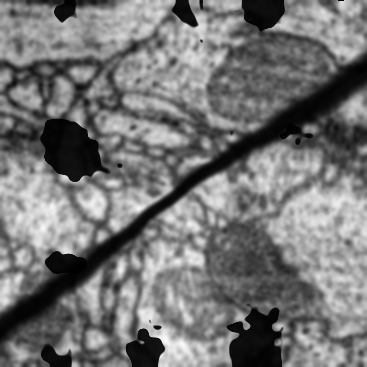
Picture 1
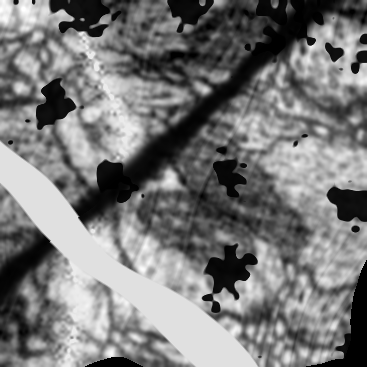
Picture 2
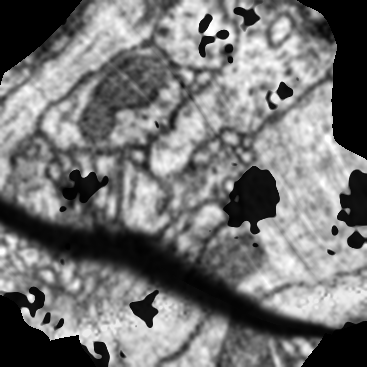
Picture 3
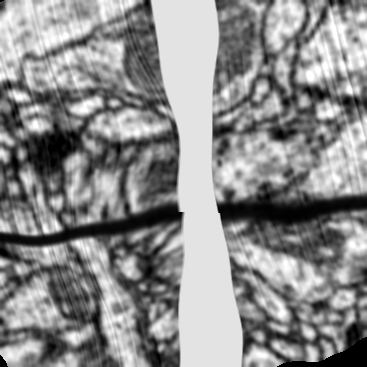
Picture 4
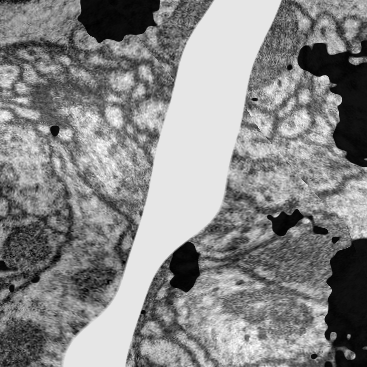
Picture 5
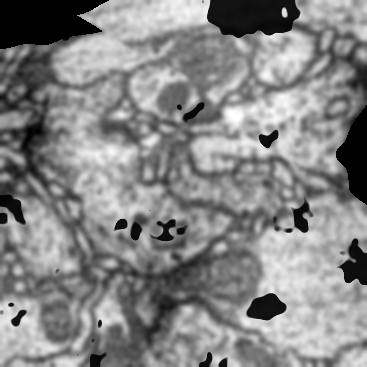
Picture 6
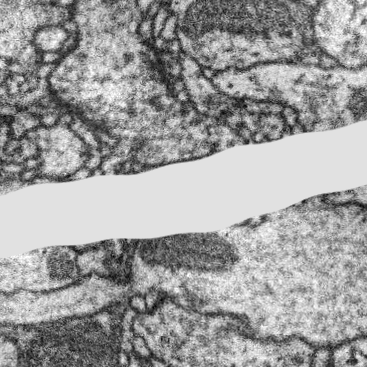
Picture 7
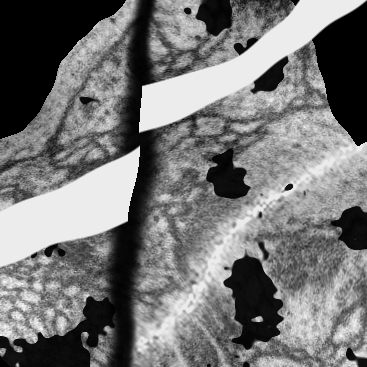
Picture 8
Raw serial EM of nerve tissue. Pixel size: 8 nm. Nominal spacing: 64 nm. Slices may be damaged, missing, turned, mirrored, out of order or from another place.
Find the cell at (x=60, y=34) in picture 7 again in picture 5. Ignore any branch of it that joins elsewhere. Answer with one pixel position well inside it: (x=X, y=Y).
(x=3, y=75)

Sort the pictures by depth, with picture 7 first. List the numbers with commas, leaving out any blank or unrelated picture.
7, 3, 6, 8, 5, 4, 2, 1

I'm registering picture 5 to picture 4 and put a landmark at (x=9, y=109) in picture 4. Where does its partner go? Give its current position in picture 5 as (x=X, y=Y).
(x=41, y=65)

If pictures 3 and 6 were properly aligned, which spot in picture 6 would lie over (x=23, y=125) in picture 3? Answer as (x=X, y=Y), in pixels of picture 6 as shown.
(x=126, y=57)

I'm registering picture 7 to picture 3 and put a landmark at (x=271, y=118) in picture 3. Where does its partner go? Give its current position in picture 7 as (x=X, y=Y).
(x=347, y=195)

